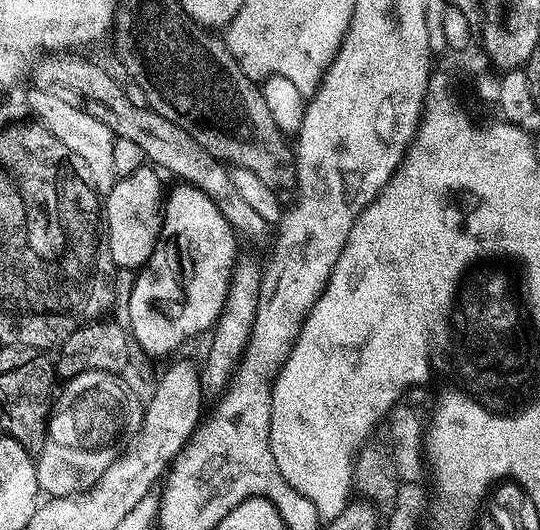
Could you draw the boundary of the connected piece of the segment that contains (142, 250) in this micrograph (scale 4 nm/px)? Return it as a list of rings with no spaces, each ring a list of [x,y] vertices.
[[[142,167],[133,174],[118,176],[113,189],[104,198],[103,221],[109,224],[107,244],[114,266],[136,270],[144,266],[153,253],[163,216],[161,181],[157,176],[158,170],[153,167]]]

